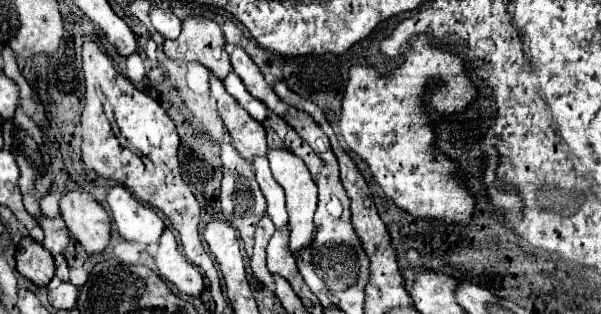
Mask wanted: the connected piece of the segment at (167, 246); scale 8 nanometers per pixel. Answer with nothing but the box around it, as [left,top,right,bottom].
[155,230,205,298]

